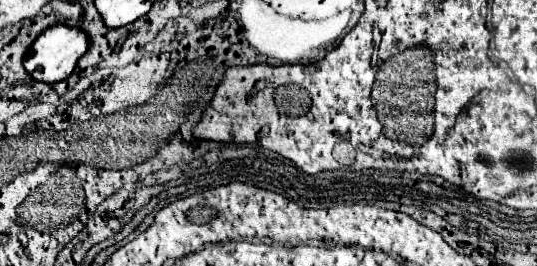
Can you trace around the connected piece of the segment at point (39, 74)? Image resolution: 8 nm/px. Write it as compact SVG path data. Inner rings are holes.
M53 25L49 29L45 29L35 43L31 45L31 51L25 57L25 69L31 73L31 77L35 81L43 81L43 83L59 83L63 79L67 79L73 69L77 67L77 61L89 51L91 43L87 33L83 33L77 27L67 27L67 25Z

